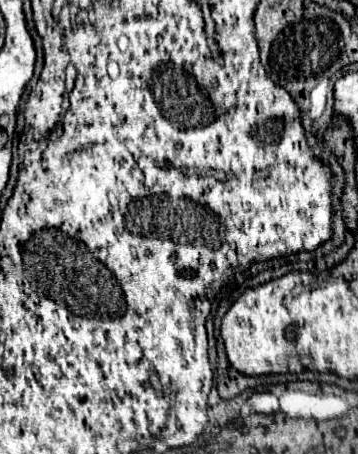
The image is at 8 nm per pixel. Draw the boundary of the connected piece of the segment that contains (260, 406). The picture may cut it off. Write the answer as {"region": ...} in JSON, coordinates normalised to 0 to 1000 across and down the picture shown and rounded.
{"region":[[[712,863],[690,877],[690,894],[718,912],[763,912],[779,903],[779,881],[757,863]]]}

